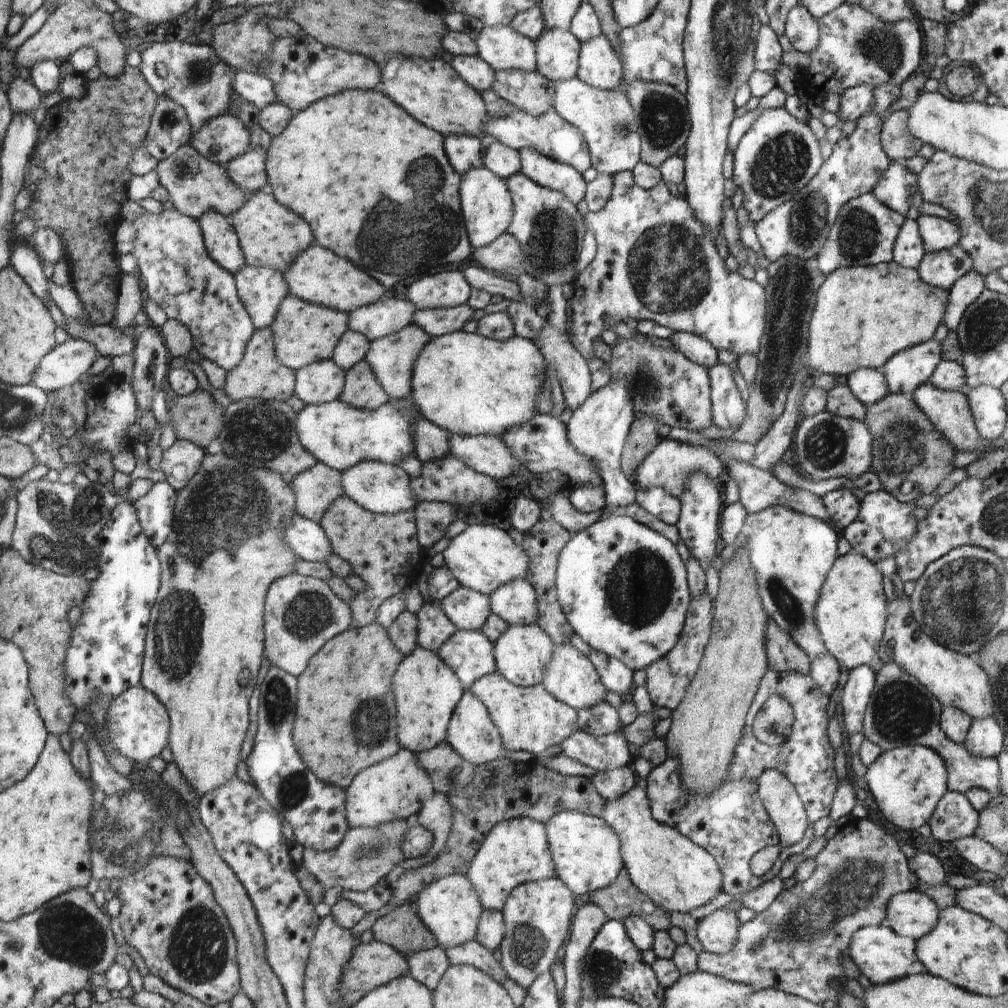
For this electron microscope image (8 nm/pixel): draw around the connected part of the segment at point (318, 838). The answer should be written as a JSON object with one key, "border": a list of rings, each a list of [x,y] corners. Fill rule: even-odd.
{"border":[[[271,666],[260,684],[258,730],[248,756],[248,774],[272,808],[284,816],[294,831],[294,838],[305,849],[334,850],[348,832],[344,814],[344,790],[320,781],[296,752],[292,742],[292,722],[296,716],[296,678],[278,666]]]}

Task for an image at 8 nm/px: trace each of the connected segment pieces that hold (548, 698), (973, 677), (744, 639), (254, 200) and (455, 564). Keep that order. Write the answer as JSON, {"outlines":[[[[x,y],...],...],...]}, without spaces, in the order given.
{"outlines":[[[[494,672],[478,678],[468,691],[487,706],[491,720],[496,728],[499,728],[504,748],[508,752],[524,751],[536,756],[541,755],[554,745],[561,746],[563,741],[579,728],[576,710],[572,710],[571,706],[563,701],[558,701],[547,692],[542,683],[522,687],[512,684],[502,674]]],[[[904,594],[901,597],[896,596],[892,602],[888,602],[887,631],[883,633],[883,641],[879,645],[880,660],[884,664],[896,662],[900,668],[910,673],[934,693],[943,707],[960,708],[972,720],[993,716],[995,704],[992,698],[994,694],[991,692],[991,680],[987,676],[987,672],[984,672],[975,657],[960,654],[960,652],[946,648],[932,640],[922,629],[922,624],[918,620],[910,618],[910,602],[908,600],[910,600],[910,596]]],[[[748,550],[734,554],[719,570],[710,643],[686,695],[670,714],[672,727],[664,737],[667,754],[682,761],[684,788],[700,796],[708,796],[716,786],[728,780],[735,748],[746,734],[748,710],[770,668],[766,652],[766,629],[770,618],[760,600]]],[[[256,190],[248,194],[248,202],[242,210],[238,210],[230,219],[235,226],[242,248],[246,253],[248,265],[266,265],[284,273],[292,260],[310,247],[314,236],[310,226],[298,216],[298,213],[279,204],[270,190]]],[[[468,523],[458,536],[448,542],[442,555],[446,561],[445,567],[452,572],[459,585],[488,596],[510,580],[524,579],[530,567],[523,548],[520,548],[504,530],[486,524]]]]}

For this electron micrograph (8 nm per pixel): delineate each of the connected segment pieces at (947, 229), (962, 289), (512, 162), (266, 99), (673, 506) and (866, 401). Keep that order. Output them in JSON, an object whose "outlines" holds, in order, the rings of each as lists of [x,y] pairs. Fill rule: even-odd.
{"outlines":[[[[920,215],[917,224],[925,253],[950,250],[959,244],[960,228],[949,220]]],[[[970,270],[968,274],[962,276],[956,284],[952,284],[948,296],[947,309],[944,312],[943,324],[949,330],[956,331],[966,308],[978,299],[978,296],[985,290],[985,278],[978,272]]],[[[498,141],[484,149],[483,164],[504,181],[522,171],[519,152]]],[[[237,71],[234,84],[237,93],[247,102],[254,104],[258,111],[268,104],[277,102],[273,83],[264,73]]],[[[635,488],[635,502],[666,524],[678,523],[681,514],[680,500],[668,494],[664,488]]],[[[860,368],[852,372],[847,377],[846,386],[865,406],[879,402],[889,393],[886,380],[878,369]]]]}

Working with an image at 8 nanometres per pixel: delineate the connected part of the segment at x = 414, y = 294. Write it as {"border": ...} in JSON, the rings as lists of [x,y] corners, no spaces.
{"border":[[[446,270],[416,280],[408,288],[407,301],[411,301],[415,308],[456,307],[468,303],[471,290],[462,270]]]}

